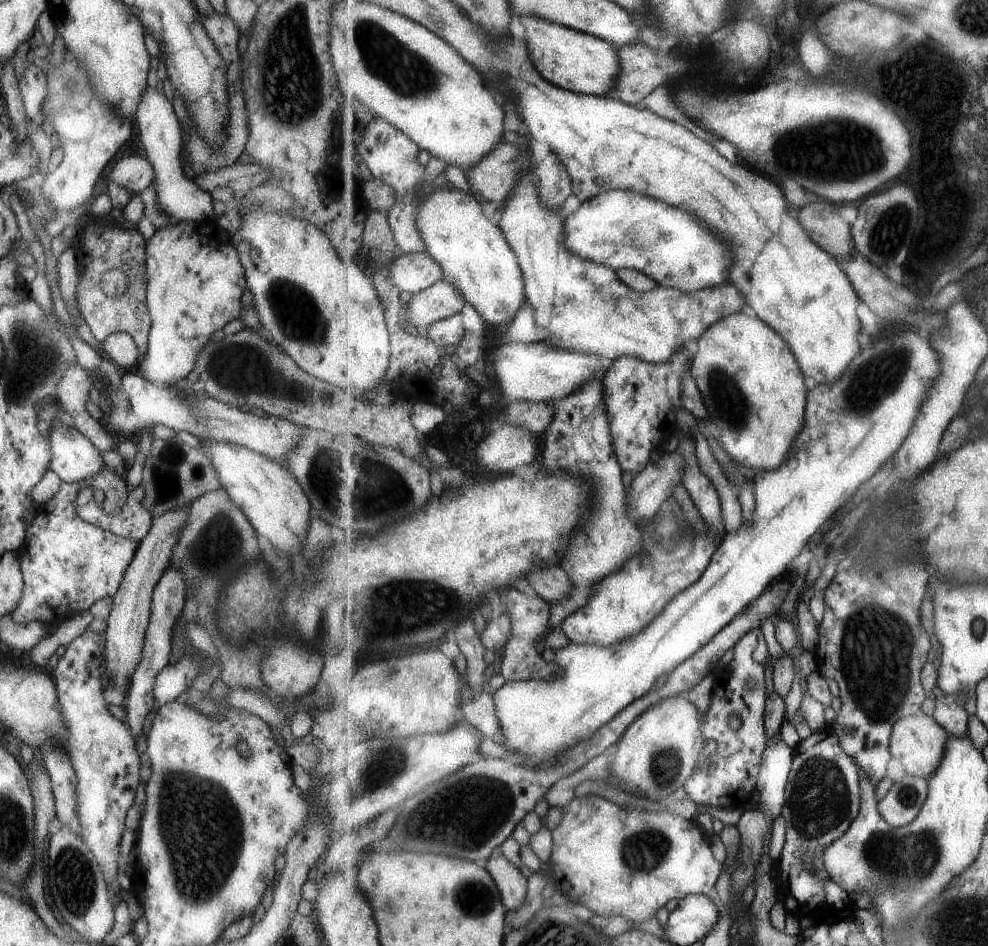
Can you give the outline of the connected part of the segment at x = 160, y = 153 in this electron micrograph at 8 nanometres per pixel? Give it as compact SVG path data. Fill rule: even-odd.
M148 87L142 94L142 100L136 110L136 124L140 130L139 142L146 151L147 159L155 170L154 190L158 194L160 210L174 222L198 222L214 216L212 195L198 188L194 178L186 176L182 166L182 128L180 120L172 109L173 103L168 90L158 92L155 87Z

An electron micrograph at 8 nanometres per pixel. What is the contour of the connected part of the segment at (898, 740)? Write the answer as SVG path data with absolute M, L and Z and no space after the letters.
M920 711L914 716L903 718L896 725L892 737L892 752L903 764L906 774L930 780L946 756L946 744L950 742L950 737L948 729L938 722L935 715L928 716Z

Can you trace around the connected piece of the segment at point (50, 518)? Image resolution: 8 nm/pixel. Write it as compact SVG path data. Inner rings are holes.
M104 466L96 476L83 482L60 482L55 497L37 507L32 534L16 552L24 580L23 595L10 614L16 624L38 621L56 629L70 616L88 610L97 600L116 594L126 569L136 556L139 542L84 522L74 508L83 486L105 491L107 488L102 484L126 484L126 479Z

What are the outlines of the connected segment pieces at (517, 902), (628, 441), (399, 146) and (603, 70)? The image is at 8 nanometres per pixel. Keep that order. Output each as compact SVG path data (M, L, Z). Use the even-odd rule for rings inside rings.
M502 855L490 857L487 868L496 878L507 908L520 908L528 896L529 878L526 878L526 874Z
M682 346L670 362L654 364L648 360L624 356L609 364L604 380L606 404L616 452L626 470L632 470L634 474L646 470L646 466L651 463L652 454L678 434L680 427L676 410L686 408L682 400L682 386L686 374L692 372L694 359L690 350Z
M372 118L372 122L366 122L368 132L365 131L364 138L358 143L355 149L362 158L363 166L370 168L376 179L382 179L396 190L396 206L389 212L389 219L397 233L397 241L400 246L400 253L427 252L426 242L420 227L418 226L418 212L422 208L422 202L432 196L442 186L451 186L448 176L444 172L436 178L430 176L428 168L420 162L421 146L400 130L398 126L384 120L384 118Z
M523 16L521 22L525 26L532 62L550 82L566 90L594 96L608 97L616 88L622 72L622 58L615 43L595 34L560 26L540 16Z

